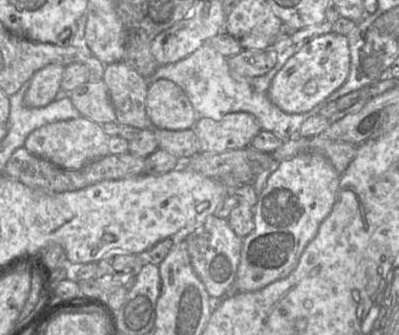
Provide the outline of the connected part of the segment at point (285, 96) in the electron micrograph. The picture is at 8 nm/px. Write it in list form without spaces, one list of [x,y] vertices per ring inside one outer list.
[[[330,32],[313,38],[290,57],[277,72],[268,89],[270,101],[283,112],[309,112],[339,89],[350,70],[350,50],[347,36]]]

